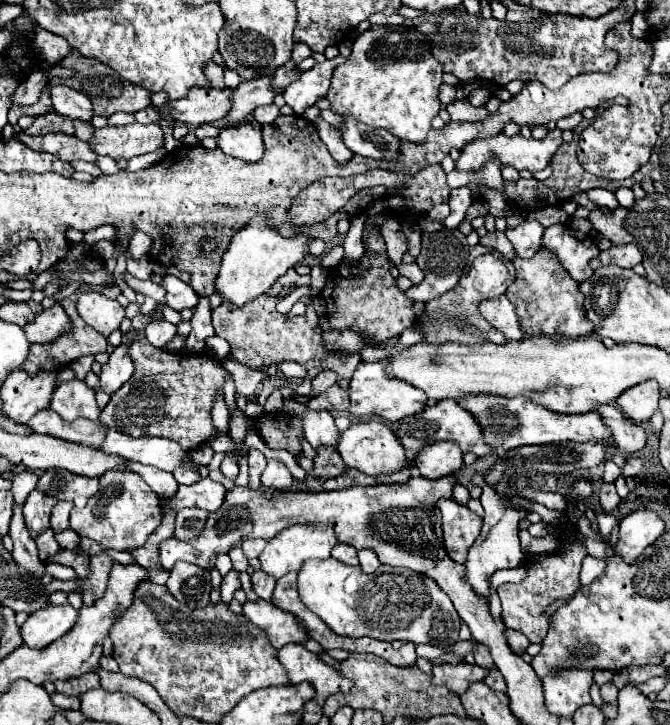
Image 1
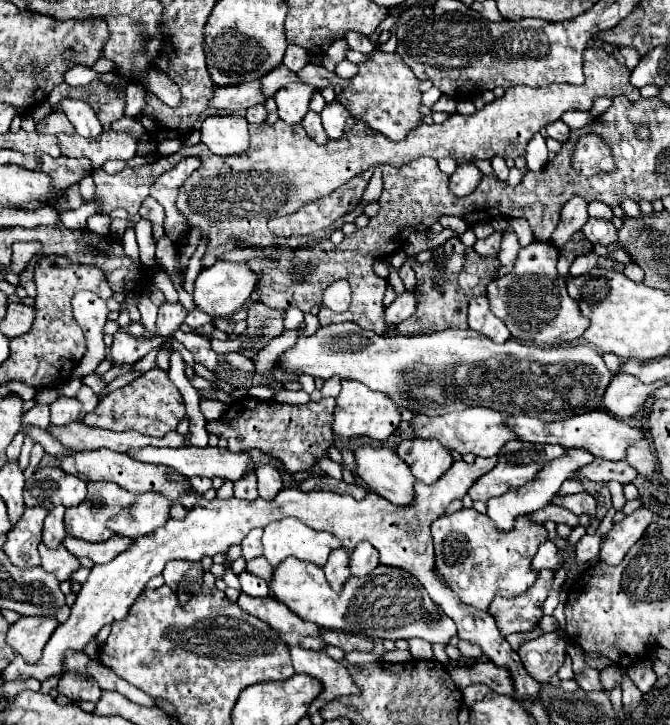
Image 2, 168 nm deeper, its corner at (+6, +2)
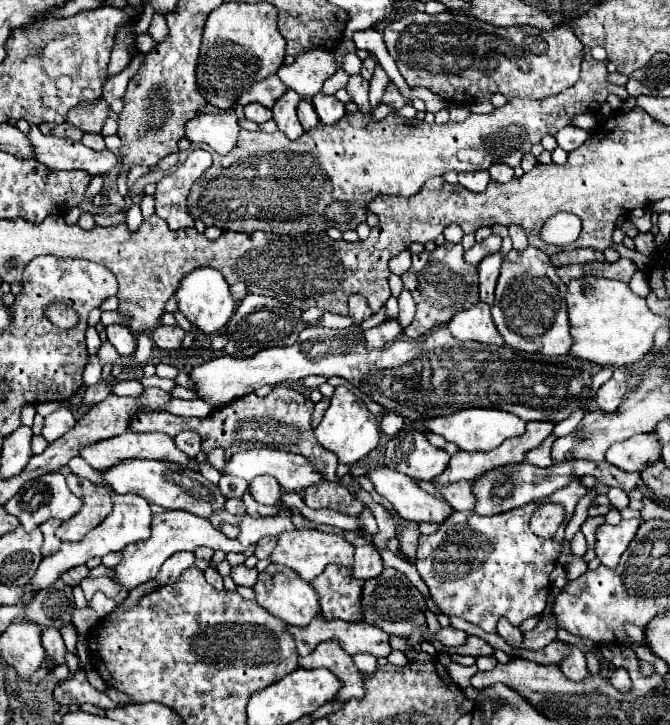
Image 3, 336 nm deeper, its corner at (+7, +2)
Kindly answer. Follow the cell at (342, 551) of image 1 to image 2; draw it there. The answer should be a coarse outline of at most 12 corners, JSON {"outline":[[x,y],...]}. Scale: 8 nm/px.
{"outline":[[331,551],[325,571],[329,585],[341,591],[349,573],[349,551]]}

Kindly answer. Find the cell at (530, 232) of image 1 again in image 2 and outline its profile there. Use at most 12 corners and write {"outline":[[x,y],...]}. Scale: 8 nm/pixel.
{"outline":[[503,233],[495,277],[511,273],[519,249],[515,233]]}

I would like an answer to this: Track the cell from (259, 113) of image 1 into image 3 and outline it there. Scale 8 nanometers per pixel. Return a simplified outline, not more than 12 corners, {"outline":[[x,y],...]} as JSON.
{"outline":[[258,103],[246,105],[244,115],[248,121],[264,123],[272,111]]}

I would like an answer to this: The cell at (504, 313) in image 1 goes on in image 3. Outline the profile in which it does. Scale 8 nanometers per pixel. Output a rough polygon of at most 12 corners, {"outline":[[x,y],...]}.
{"outline":[[488,303],[452,317],[456,339],[504,345]]}

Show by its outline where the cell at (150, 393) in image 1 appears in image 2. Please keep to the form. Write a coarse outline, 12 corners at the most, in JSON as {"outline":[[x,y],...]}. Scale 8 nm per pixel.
{"outline":[[161,369],[107,393],[89,427],[163,437],[185,415]]}

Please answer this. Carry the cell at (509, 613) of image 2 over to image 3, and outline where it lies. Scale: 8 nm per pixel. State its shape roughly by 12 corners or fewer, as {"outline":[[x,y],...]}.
{"outline":[[508,619],[498,621],[496,633],[522,649],[522,631]]}

